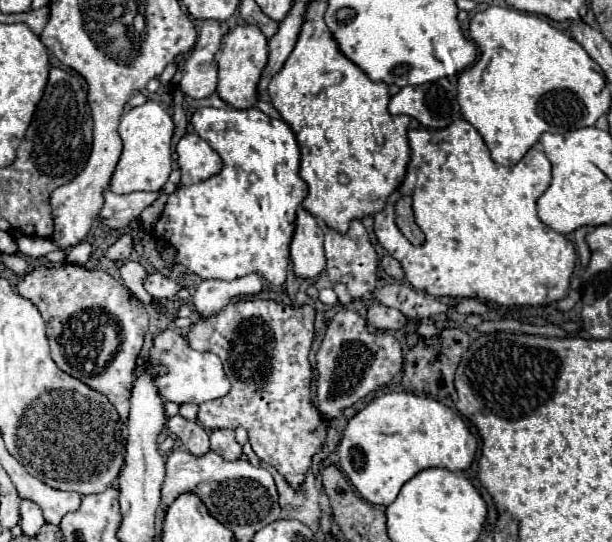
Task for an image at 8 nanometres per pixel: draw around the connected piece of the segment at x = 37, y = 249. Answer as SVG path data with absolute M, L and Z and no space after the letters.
M23 235L21 239L17 239L17 247L19 247L21 255L31 255L31 257L41 257L41 255L47 255L49 251L63 249L63 247L57 247L55 243L51 243L49 239L27 237L27 235Z

